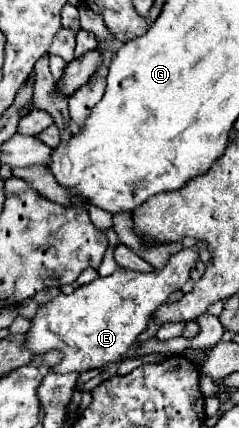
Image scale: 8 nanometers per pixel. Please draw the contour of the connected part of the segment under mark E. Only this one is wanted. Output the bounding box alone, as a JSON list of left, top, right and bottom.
[27,243,205,373]

